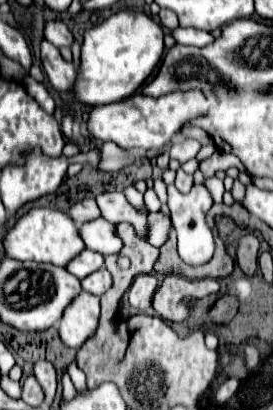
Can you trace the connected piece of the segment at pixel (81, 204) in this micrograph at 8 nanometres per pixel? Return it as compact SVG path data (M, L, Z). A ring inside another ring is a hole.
M83 199L83 201L77 201L71 205L71 209L67 211L69 217L73 217L75 225L81 225L89 219L97 219L101 213L99 213L99 207L95 203L95 199Z

